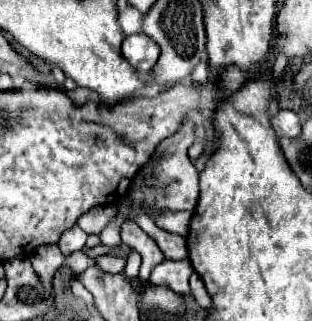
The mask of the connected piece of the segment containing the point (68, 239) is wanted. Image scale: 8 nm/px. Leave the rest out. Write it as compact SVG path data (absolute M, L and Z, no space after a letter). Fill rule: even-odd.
M70 228L66 234L62 234L60 242L58 242L58 248L62 250L64 256L70 256L72 252L76 250L82 250L82 246L86 244L88 240L88 234L82 230L82 228Z

